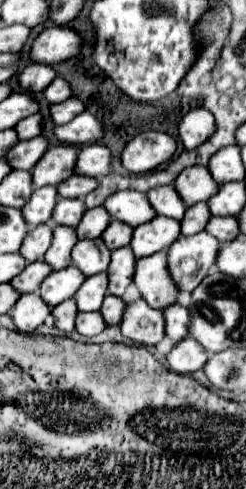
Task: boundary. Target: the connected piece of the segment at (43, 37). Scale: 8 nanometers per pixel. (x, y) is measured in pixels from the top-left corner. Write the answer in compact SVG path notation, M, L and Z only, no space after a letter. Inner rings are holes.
M52 26L32 42L32 58L40 64L58 64L80 54L84 38L68 26Z

